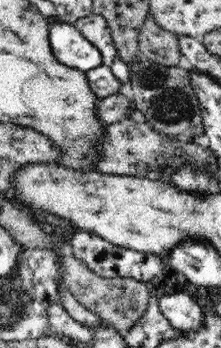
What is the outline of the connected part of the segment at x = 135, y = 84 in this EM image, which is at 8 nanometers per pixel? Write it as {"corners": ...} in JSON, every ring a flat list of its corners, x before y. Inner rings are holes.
{"corners":[[141,56,128,65,133,91,133,104,138,114,153,130,170,138,192,142,204,133,197,95,190,86,188,70,159,65]]}

